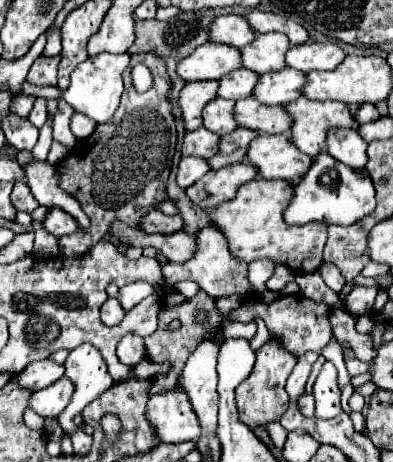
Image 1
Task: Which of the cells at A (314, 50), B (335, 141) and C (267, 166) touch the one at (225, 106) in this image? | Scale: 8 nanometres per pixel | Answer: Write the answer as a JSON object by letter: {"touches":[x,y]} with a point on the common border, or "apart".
{"A":"apart","B":"apart","C":"apart"}

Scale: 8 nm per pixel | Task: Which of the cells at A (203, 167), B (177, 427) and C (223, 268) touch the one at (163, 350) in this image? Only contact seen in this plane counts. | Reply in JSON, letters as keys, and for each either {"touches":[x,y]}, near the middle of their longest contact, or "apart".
{"A":"apart","B":{"touches":[165,391]},"C":{"touches":[207,293]}}

